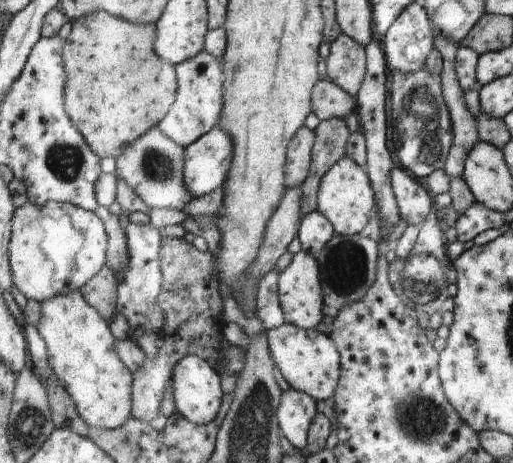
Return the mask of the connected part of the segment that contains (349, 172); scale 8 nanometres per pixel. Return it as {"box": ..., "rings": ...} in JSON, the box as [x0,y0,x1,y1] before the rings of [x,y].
{"box":[316,156,374,236],"rings":[[[344,156],[322,177],[317,193],[316,210],[325,214],[333,224],[336,233],[345,236],[359,234],[370,219],[370,209],[374,207],[374,191],[370,180],[353,158]]]}

